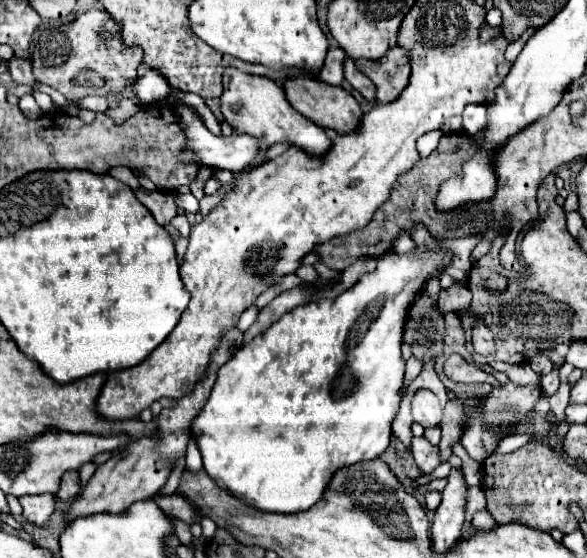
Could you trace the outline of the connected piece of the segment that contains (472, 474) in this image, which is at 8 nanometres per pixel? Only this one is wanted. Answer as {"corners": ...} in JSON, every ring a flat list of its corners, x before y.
{"corners":[[459,443,452,446,453,454,457,455,462,461,462,468,468,486,479,486,483,480,483,467,481,463,473,460]]}

